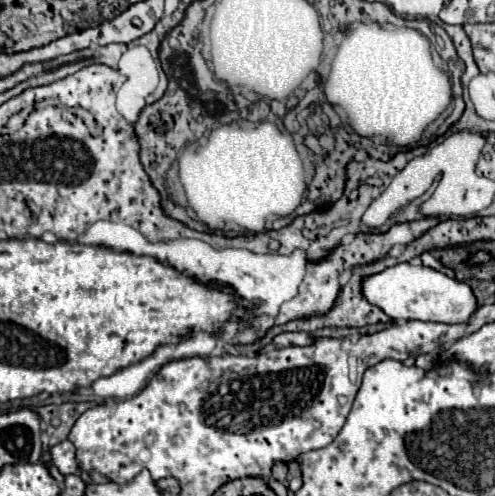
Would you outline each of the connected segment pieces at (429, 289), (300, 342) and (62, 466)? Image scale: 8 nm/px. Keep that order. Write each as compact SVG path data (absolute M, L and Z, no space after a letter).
M396 264L386 268L384 272L366 278L364 282L364 296L378 308L382 308L392 320L422 320L422 322L444 322L444 324L458 324L458 320L470 320L474 308L478 308L478 300L472 288L464 282L448 278L446 274L432 270L422 264Z
M282 332L274 338L276 346L310 346L314 344L314 336L308 332Z
M64 440L56 446L52 446L52 460L54 460L54 466L62 472L62 474L78 474L80 472L80 466L76 462L76 456L74 456L74 446L70 440Z

